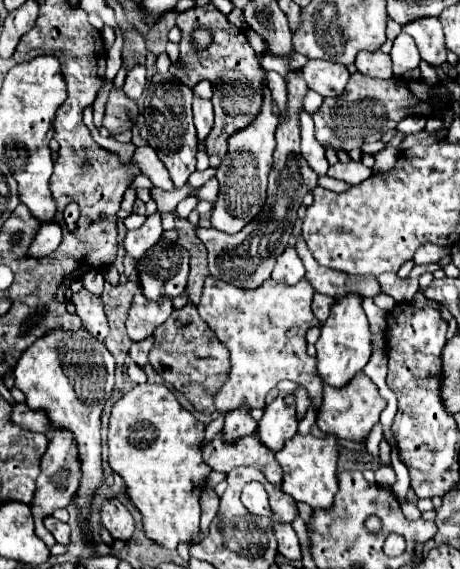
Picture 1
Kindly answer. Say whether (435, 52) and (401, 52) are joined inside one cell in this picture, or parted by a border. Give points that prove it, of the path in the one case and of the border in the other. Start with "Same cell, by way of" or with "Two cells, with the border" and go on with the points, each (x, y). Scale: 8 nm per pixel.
Two cells, with the border (402, 31), (406, 32), (407, 34), (409, 34), (409, 36), (413, 37), (413, 40), (415, 41), (417, 48), (419, 49), (419, 54), (422, 59)

